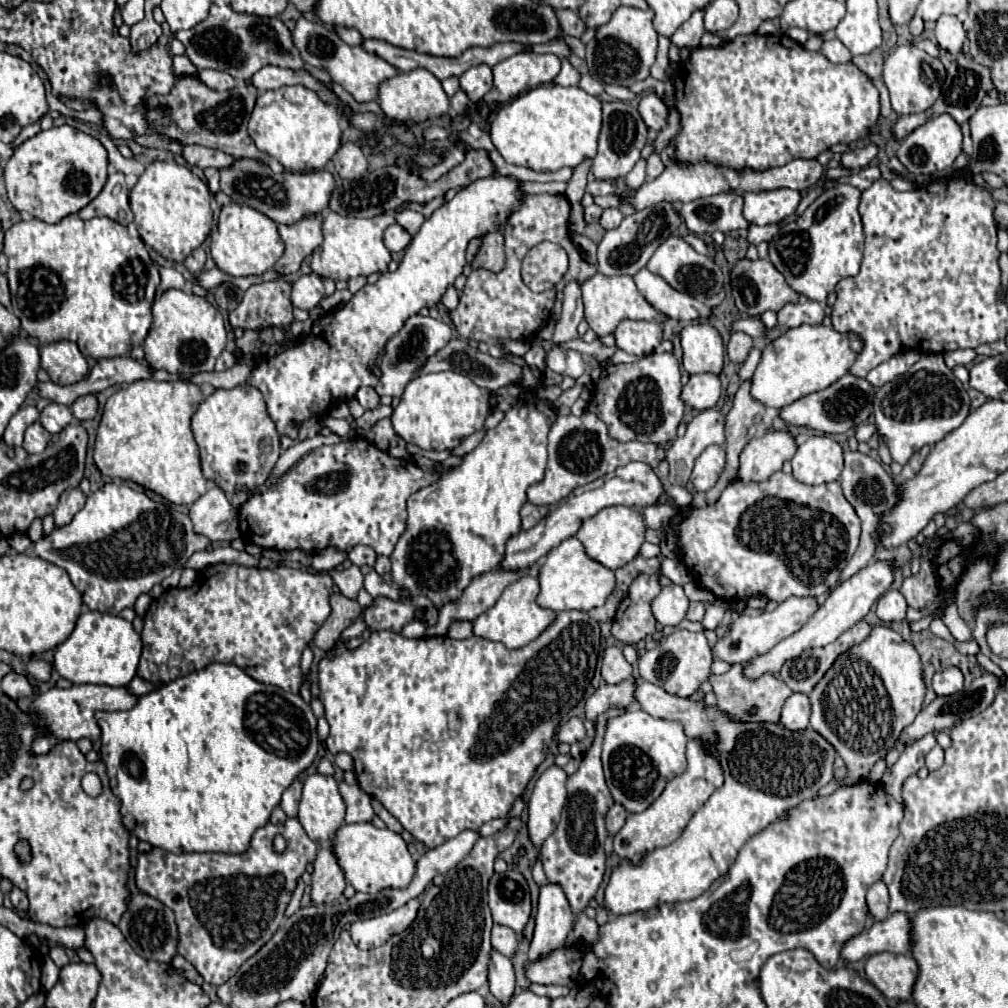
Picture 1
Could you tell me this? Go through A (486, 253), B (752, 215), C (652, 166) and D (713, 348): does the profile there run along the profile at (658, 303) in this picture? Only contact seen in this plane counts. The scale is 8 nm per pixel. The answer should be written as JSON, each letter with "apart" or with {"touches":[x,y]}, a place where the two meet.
{"A":"apart","B":"apart","C":"apart","D":{"touches":[695,320]}}

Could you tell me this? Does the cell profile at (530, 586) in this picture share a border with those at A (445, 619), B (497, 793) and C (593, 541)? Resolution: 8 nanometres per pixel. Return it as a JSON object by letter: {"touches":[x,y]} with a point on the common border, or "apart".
{"A":{"touches":[499,596]},"B":{"touches":[522,646]},"C":"apart"}

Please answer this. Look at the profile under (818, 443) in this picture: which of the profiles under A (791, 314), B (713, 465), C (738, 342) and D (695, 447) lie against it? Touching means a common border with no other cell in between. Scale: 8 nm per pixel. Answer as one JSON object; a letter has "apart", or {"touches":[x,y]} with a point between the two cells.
{"A":"apart","B":"apart","C":"apart","D":"apart"}

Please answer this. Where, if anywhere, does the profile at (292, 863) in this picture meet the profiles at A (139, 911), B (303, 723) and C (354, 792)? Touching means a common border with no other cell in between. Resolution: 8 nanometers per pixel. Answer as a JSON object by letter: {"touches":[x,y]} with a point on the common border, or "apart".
{"A":{"touches":[173,914]},"B":{"touches":[212,851]},"C":"apart"}

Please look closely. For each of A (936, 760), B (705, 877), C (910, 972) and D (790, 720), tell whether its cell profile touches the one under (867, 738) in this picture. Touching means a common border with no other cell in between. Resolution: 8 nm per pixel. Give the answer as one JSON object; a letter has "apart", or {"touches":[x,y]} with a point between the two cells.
{"A":"apart","B":{"touches":[825,739]},"C":"apart","D":{"touches":[810,711]}}

